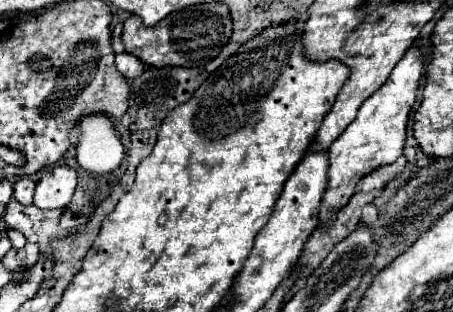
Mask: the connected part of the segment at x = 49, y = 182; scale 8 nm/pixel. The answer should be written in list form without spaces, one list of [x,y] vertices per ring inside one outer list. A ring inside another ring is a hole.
[[[66,164],[54,166],[36,184],[34,206],[38,208],[66,208],[76,190],[76,172]]]

